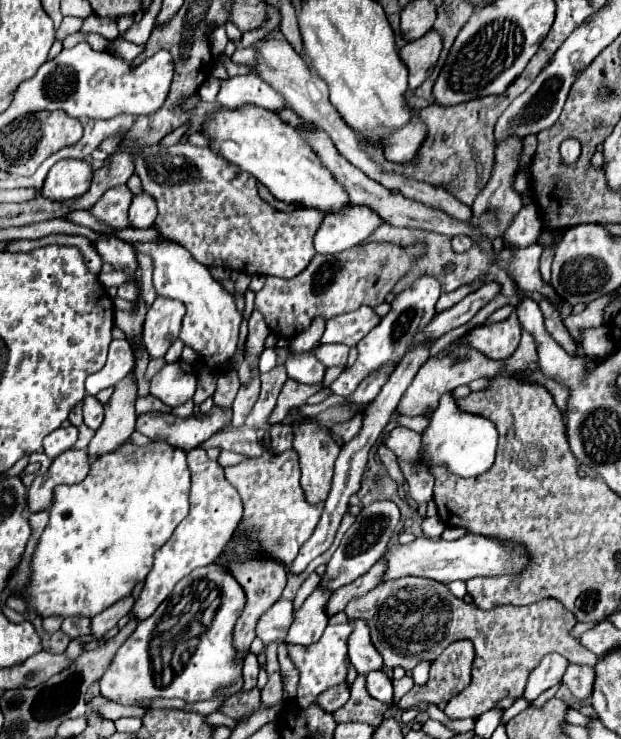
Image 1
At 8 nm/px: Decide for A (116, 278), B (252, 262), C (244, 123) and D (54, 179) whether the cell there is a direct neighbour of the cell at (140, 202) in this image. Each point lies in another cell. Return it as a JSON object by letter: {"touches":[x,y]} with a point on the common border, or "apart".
{"A":"apart","B":{"touches":[156,205]},"C":"apart","D":"apart"}

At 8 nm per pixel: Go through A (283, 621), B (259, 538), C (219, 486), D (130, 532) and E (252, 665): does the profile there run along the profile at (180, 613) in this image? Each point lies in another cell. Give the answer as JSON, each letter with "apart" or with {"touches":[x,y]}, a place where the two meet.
{"A":"apart","B":{"touches":[223,569]},"C":{"touches":[173,589]},"D":"apart","E":{"touches":[242,674]}}

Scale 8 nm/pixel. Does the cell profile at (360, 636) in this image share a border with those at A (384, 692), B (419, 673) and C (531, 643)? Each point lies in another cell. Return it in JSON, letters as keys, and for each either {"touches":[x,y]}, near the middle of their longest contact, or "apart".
{"A":{"touches":[374,670]},"B":"apart","C":{"touches":[370,638]}}

